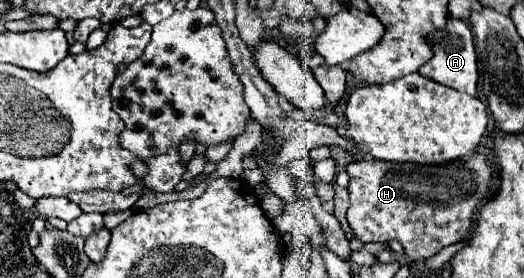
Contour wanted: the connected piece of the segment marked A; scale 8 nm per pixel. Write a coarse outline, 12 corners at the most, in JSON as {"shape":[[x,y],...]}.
{"shape":[[450,17],[428,33],[432,59],[418,69],[476,95],[478,65],[468,23]]}

